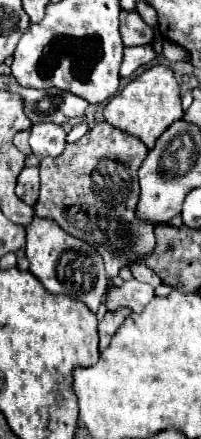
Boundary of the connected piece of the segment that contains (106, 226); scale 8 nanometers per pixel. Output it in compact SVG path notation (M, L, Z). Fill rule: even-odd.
M98 123L80 141L66 143L62 155L48 157L40 163L40 197L38 203L34 205L36 215L54 219L60 227L64 227L64 231L94 247L102 255L110 279L118 277L120 269L130 267L140 257L152 255L156 247L156 239L154 239L156 223L140 219L136 213L136 205L140 197L138 169L146 159L146 155L148 155L148 147L140 139L124 135L120 129L112 127L110 123Z

